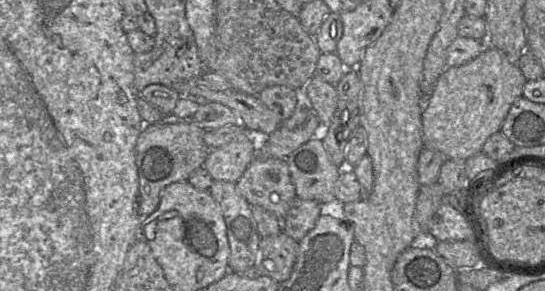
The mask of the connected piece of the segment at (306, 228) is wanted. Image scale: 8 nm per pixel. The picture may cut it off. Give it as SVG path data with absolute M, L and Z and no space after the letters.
M296 198L282 220L282 232L300 242L315 227L320 216L319 202Z

